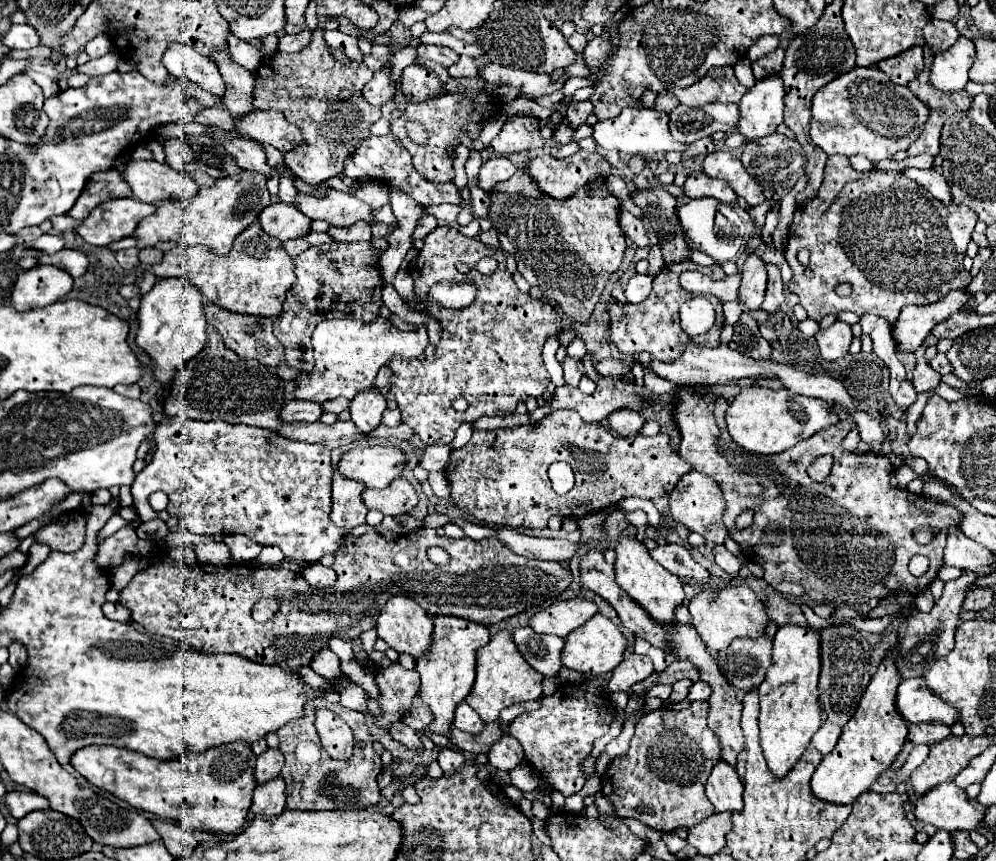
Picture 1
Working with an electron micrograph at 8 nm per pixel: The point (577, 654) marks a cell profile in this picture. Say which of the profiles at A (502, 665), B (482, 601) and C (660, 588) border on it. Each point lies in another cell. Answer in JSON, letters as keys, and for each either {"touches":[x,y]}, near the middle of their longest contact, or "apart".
{"A":"apart","B":"apart","C":"apart"}

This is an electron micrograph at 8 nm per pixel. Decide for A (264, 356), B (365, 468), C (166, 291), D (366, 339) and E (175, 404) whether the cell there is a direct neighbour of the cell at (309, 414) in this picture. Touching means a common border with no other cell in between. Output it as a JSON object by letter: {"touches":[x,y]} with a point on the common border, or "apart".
{"A":"apart","B":"apart","C":"apart","D":{"touches":[305,400]},"E":{"touches":[293,421]}}

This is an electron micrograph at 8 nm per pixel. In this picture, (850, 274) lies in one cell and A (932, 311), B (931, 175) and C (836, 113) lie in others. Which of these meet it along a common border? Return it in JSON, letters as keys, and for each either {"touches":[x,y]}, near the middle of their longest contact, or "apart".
{"A":{"touches":[927,303]},"B":{"touches":[926,190]},"C":{"touches":[838,154]}}

